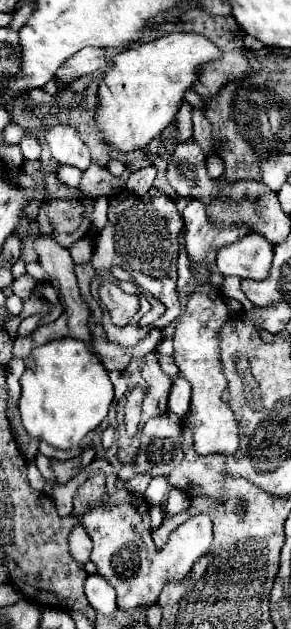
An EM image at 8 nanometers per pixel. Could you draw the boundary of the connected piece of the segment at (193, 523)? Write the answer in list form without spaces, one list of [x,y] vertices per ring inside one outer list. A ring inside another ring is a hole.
[[[95,458],[87,470],[77,474],[69,484],[53,488],[53,502],[59,512],[59,516],[69,516],[73,510],[73,494],[77,488],[87,480],[89,472],[93,470],[105,470],[107,474],[107,490],[109,500],[103,510],[91,510],[83,516],[83,526],[89,532],[93,540],[93,552],[91,562],[95,562],[97,572],[115,588],[117,592],[117,608],[123,612],[131,612],[137,608],[147,608],[149,604],[155,604],[163,584],[167,580],[181,580],[191,566],[209,550],[213,542],[213,524],[211,518],[205,514],[193,516],[187,522],[183,522],[177,530],[173,530],[173,536],[169,536],[163,550],[157,552],[153,540],[151,540],[151,528],[149,528],[149,506],[143,500],[143,496],[131,494],[125,488],[119,490],[117,474],[113,472],[111,462],[105,458]]]

